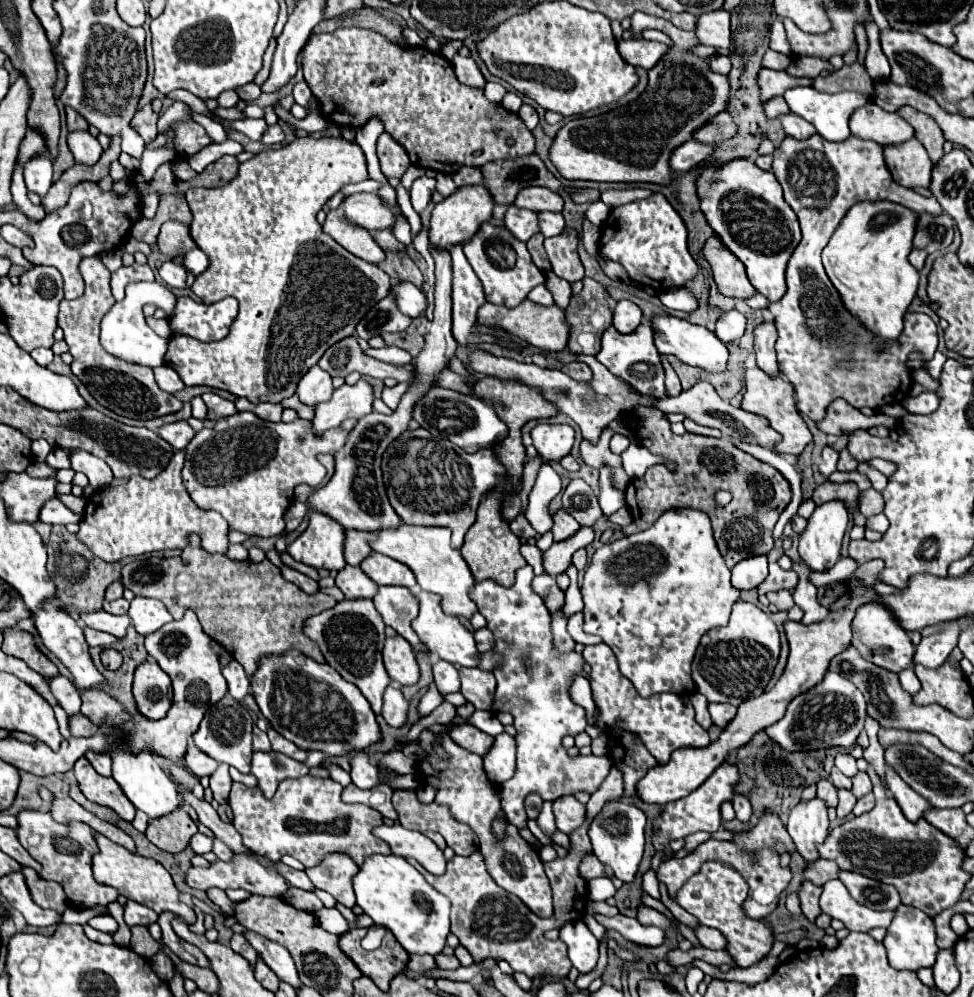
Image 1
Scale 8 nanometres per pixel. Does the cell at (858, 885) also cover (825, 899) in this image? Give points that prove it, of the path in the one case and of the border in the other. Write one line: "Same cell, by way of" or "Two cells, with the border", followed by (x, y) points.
Two cells, with the border (839, 879), (846, 885), (852, 898), (860, 904), (877, 911), (895, 911)

